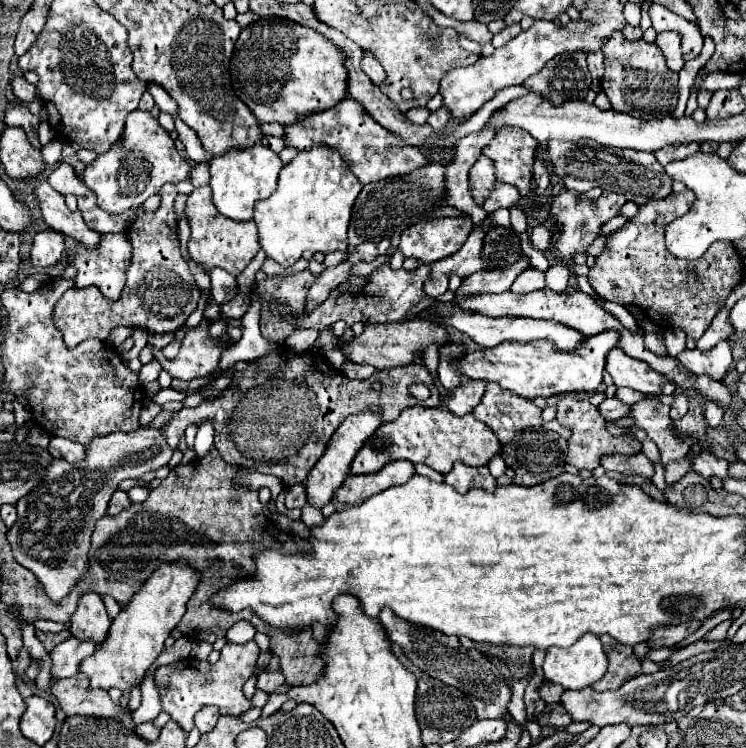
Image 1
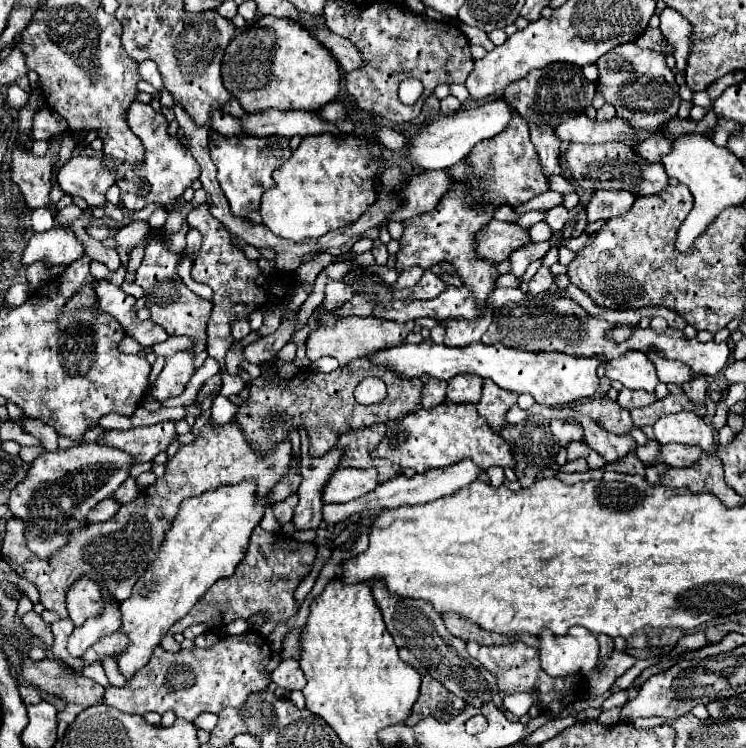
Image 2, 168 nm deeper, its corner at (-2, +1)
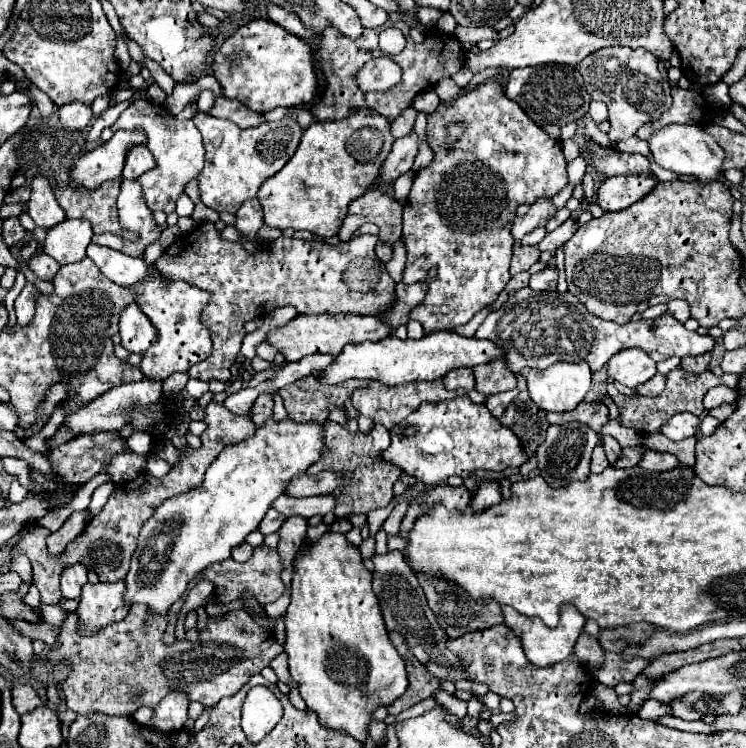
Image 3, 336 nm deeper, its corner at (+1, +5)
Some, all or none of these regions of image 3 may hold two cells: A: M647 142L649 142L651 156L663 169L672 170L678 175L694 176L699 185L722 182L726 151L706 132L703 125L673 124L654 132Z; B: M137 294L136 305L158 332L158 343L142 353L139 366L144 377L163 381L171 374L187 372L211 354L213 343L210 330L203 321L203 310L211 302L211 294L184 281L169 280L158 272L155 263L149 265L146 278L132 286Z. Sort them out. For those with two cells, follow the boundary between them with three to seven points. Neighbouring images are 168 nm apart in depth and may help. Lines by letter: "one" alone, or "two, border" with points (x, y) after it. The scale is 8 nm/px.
A: one
B: one

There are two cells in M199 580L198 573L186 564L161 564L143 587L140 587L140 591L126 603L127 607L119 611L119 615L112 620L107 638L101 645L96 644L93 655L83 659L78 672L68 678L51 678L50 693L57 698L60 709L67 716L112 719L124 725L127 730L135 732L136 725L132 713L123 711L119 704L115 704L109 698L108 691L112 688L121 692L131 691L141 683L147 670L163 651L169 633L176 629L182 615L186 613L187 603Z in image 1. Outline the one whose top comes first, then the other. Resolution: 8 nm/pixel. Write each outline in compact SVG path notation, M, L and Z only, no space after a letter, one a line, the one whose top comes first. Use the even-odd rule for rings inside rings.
M161 564L140 587L140 591L126 603L127 607L112 620L109 634L103 643L96 644L93 655L87 656L79 664L78 672L87 676L90 689L109 691L116 688L125 692L137 687L163 651L169 633L176 629L182 615L186 613L187 603L199 580L198 573L186 564Z
M77 672L75 675L63 678L51 678L50 693L57 698L60 709L67 716L90 716L102 719L112 719L124 725L127 730L135 732L132 713L123 711L108 695L108 691L90 689L87 676Z

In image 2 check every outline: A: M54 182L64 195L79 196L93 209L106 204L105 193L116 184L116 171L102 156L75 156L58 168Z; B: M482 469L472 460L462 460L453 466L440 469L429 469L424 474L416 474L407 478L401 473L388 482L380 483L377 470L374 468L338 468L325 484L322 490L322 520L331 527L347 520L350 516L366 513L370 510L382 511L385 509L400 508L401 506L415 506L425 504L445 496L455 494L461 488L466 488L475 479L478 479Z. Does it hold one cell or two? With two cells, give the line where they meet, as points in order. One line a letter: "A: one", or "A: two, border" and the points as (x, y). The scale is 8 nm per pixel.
A: one
B: two, border (380, 485), (352, 500), (324, 504)

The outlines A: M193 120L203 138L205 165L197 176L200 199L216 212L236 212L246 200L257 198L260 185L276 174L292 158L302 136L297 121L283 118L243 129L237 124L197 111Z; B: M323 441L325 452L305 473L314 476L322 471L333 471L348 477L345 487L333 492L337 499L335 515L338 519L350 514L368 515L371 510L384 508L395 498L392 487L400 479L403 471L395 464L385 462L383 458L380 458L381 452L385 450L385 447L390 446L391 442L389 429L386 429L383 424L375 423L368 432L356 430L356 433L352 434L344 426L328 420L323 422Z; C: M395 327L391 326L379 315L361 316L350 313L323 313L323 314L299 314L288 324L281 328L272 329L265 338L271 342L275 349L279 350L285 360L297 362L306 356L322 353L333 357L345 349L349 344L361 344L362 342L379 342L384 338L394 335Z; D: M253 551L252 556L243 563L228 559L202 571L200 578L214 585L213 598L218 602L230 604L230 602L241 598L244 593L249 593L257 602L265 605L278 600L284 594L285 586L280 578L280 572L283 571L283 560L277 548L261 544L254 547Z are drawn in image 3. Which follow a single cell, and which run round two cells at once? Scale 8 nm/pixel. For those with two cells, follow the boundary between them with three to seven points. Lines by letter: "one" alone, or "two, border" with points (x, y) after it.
A: one
B: one
C: one
D: one

